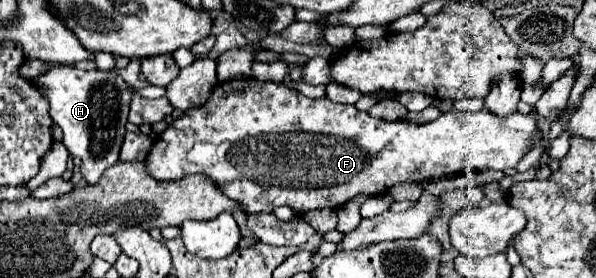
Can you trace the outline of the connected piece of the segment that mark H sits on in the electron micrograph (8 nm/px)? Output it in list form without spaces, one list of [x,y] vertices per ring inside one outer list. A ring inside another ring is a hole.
[[[47,62],[49,70],[39,74],[33,84],[35,88],[49,100],[51,108],[51,120],[63,130],[63,144],[69,150],[73,158],[81,160],[81,174],[89,182],[89,178],[101,178],[101,174],[119,162],[119,150],[125,136],[125,124],[127,124],[127,112],[131,102],[131,90],[127,88],[127,82],[119,76],[117,70],[103,72],[103,70],[79,70],[73,68],[73,64],[61,64],[61,62]]]

